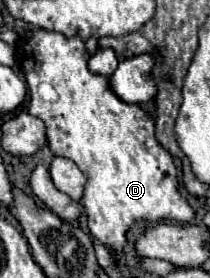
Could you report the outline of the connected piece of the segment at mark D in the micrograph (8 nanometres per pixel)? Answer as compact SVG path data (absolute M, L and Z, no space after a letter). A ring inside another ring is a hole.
M48 30L26 32L24 42L20 42L20 46L16 48L16 58L22 62L28 90L30 90L28 112L32 116L38 116L46 124L50 150L56 156L64 156L72 160L86 176L84 196L80 202L84 204L84 210L88 216L88 228L94 238L98 238L102 244L112 248L116 262L122 256L122 250L128 242L126 234L134 222L138 220L190 222L194 218L194 208L178 190L174 160L154 138L152 116L148 116L138 104L122 102L110 90L106 76L98 76L88 70L86 64L90 54L80 36L68 38L64 34L48 32Z

